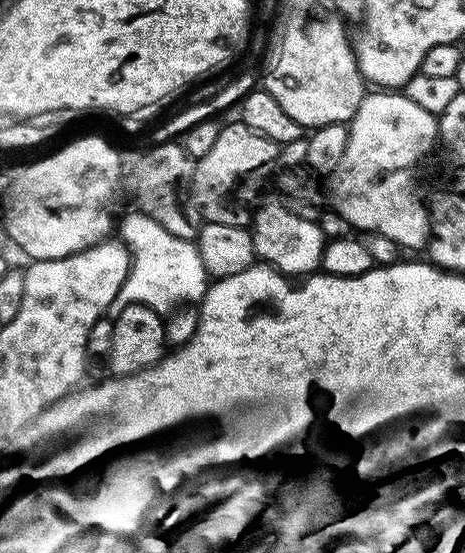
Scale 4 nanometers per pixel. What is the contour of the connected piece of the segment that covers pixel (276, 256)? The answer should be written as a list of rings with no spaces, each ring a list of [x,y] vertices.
[[[284,197],[266,201],[262,205],[265,207],[251,221],[253,247],[262,263],[272,266],[282,275],[308,276],[321,266],[327,235],[321,231],[319,223],[312,222],[305,214],[300,214],[289,201],[288,197]]]

